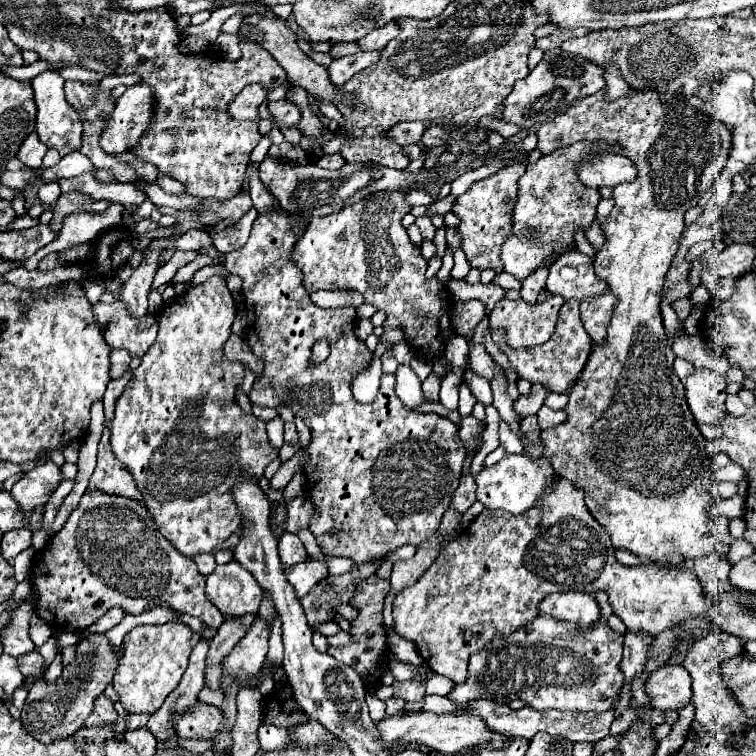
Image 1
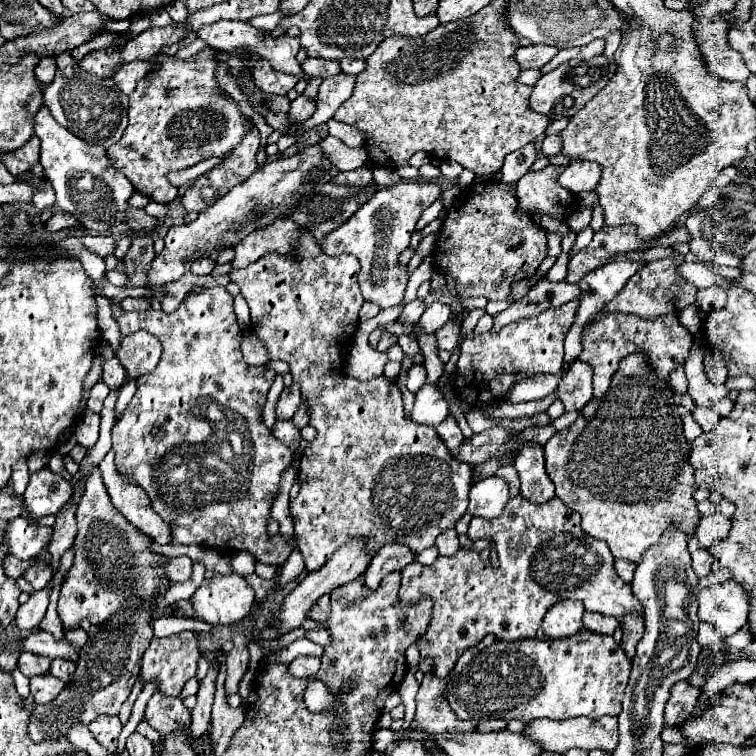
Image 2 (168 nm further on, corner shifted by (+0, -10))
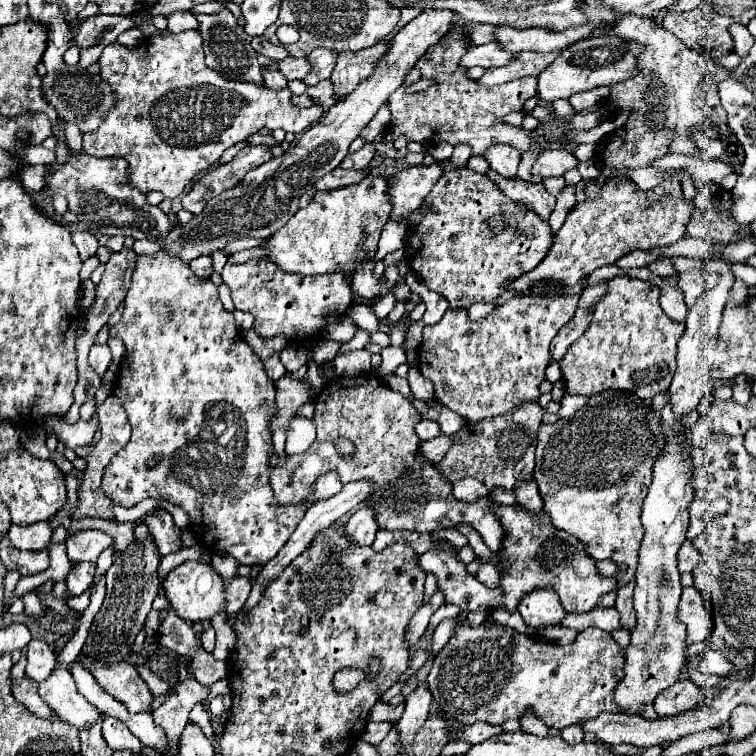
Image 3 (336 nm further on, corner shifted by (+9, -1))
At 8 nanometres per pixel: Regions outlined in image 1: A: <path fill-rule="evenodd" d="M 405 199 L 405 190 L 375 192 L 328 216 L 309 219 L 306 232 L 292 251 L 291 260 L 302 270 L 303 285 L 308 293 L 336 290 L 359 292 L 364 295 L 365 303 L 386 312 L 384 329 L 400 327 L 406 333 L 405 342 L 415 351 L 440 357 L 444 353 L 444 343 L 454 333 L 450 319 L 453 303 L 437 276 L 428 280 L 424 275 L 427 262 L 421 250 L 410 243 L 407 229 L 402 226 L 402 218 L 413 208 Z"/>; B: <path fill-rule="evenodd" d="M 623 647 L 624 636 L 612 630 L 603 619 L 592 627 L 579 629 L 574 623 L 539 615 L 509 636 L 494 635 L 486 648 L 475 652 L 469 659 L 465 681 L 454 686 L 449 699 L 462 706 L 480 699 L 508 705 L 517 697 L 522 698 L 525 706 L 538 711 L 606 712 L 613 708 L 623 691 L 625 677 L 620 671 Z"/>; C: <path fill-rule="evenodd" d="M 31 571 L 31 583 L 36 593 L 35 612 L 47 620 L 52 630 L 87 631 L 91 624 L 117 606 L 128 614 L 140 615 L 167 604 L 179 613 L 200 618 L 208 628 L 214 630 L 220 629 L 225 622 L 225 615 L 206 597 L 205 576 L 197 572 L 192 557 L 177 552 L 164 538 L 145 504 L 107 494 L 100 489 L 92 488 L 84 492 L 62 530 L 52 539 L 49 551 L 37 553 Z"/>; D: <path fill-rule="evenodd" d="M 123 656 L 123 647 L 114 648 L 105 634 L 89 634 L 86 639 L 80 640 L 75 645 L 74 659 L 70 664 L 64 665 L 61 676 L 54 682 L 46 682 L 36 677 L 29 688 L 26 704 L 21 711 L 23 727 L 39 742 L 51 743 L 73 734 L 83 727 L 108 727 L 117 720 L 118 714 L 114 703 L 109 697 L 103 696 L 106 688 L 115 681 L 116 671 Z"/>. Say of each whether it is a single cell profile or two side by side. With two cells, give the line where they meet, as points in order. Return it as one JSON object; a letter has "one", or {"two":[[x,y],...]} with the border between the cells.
{"A":"one","B":"one","C":"one","D":{"two":[[102,696],[100,695],[94,701],[92,710],[83,723],[84,726]]}}

